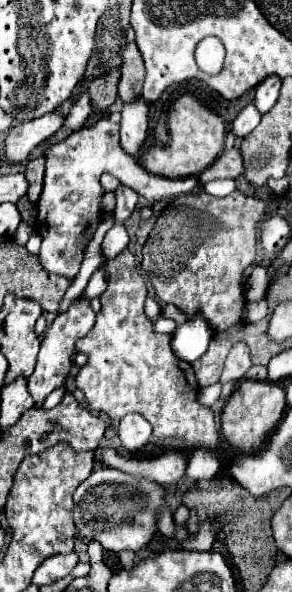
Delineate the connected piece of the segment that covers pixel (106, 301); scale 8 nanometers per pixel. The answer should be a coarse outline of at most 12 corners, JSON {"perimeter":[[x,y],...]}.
{"perimeter":[[124,250],[76,376],[92,410],[218,446],[190,364],[144,314]]}

